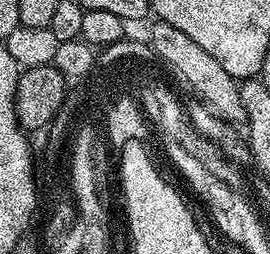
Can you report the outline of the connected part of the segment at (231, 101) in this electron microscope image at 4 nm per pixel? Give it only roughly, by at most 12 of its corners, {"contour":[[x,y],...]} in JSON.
{"contour":[[162,22],[160,62],[217,115],[244,119],[239,84],[209,50]]}

